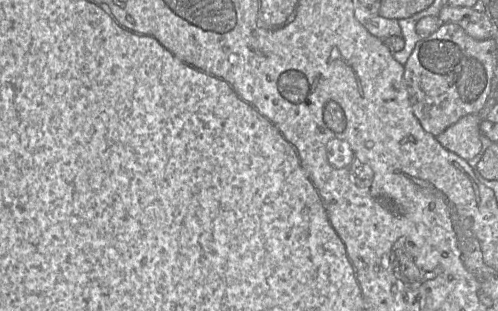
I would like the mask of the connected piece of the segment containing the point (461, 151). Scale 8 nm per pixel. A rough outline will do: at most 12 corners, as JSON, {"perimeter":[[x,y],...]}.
{"perimeter":[[465,115],[435,138],[471,160],[481,151],[481,121]]}

